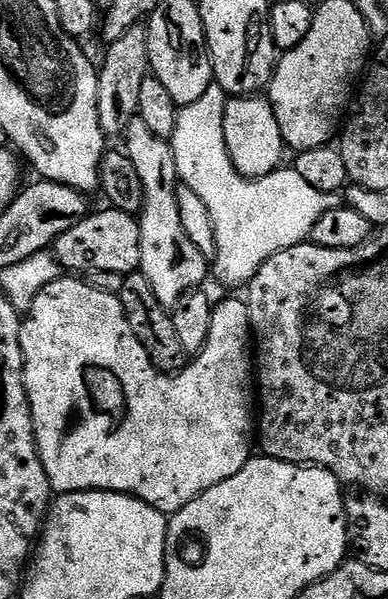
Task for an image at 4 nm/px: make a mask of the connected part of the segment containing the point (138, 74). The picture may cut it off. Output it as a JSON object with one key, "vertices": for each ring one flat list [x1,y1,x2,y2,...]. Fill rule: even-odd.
{"vertices":[[143,23,135,24,118,42,107,45,104,65,98,71,98,122,105,137,123,137,132,120,138,116,138,97,142,94,142,82,150,75,148,62,148,29]]}

